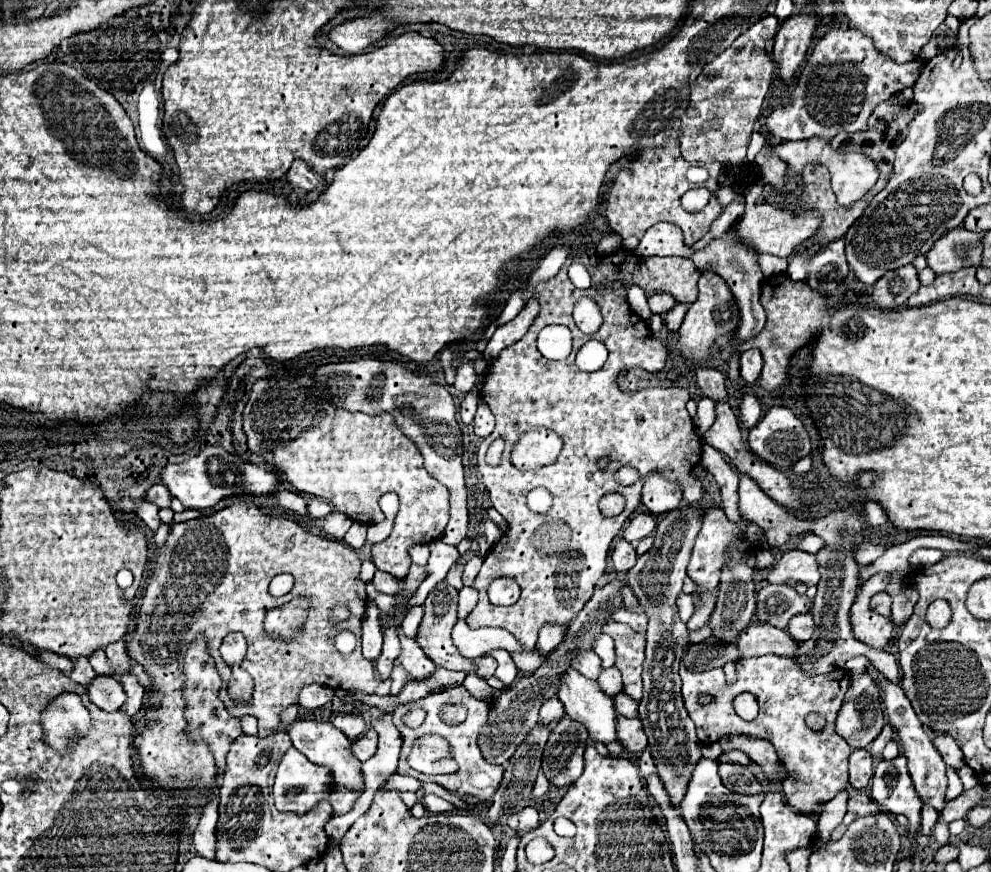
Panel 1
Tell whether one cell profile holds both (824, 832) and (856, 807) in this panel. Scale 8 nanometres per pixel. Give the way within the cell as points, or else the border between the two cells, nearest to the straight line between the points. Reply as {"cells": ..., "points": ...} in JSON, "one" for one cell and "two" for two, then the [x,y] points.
{"cells":"two","points":[[830,840],[831,833],[834,831],[834,828],[837,828],[845,818],[847,802],[850,798],[851,791]]}

